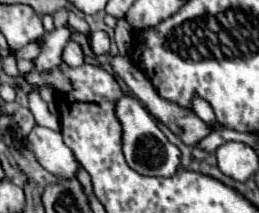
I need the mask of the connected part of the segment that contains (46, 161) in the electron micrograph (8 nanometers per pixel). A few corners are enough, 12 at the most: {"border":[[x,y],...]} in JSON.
{"border":[[35,125],[27,141],[53,175],[75,177],[77,159],[61,133]]}

